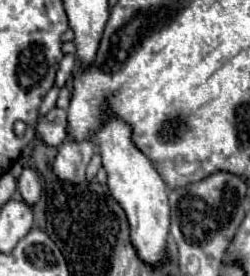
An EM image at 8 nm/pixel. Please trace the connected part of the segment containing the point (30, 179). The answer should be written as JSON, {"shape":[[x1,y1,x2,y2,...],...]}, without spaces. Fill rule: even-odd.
{"shape":[[23,168,23,174,17,180,17,190,21,192,21,198,29,208,33,208,39,202,41,182,39,182,39,176,33,168]]}

